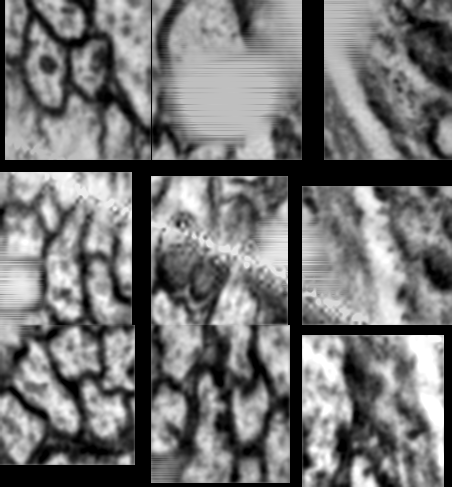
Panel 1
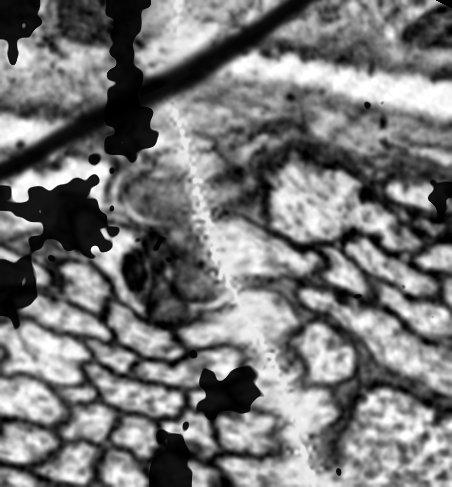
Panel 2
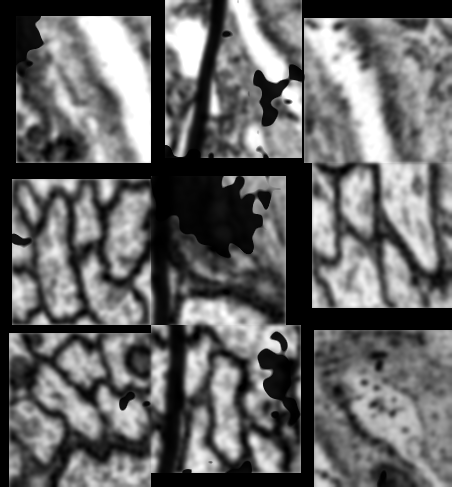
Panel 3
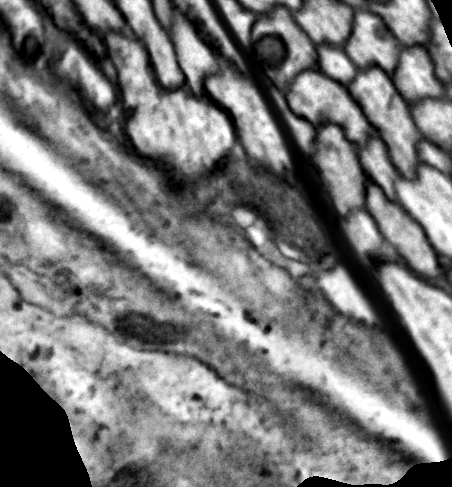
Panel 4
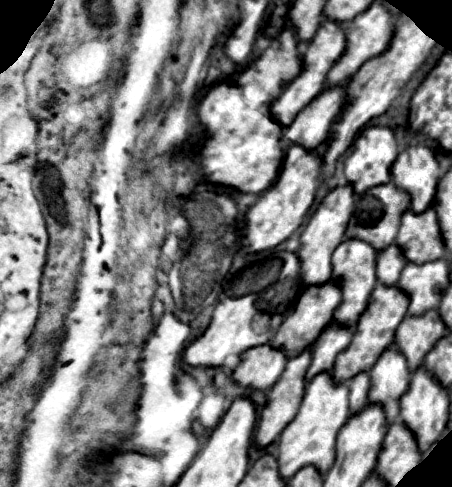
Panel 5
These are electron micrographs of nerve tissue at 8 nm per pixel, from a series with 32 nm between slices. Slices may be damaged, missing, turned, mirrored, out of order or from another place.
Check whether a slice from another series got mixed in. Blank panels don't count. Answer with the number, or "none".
none

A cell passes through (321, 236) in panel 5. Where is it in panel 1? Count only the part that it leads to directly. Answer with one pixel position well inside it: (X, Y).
(181, 332)

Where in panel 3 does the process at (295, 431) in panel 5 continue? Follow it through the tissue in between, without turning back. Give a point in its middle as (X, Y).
(355, 284)

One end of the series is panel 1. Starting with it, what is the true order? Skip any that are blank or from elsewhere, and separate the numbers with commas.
1, 2, 3, 4, 5

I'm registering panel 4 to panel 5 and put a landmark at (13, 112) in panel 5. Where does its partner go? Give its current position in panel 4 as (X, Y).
(55, 328)

